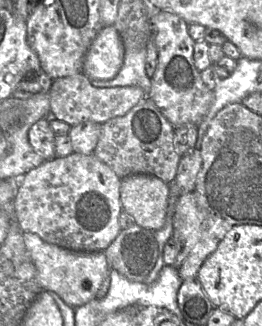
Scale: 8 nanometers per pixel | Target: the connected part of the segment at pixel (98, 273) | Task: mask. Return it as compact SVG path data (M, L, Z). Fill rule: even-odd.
M23 232L25 246L37 270L38 281L43 290L58 294L74 309L92 301L109 275L110 267L103 251L91 253L74 252L42 240L31 232Z

